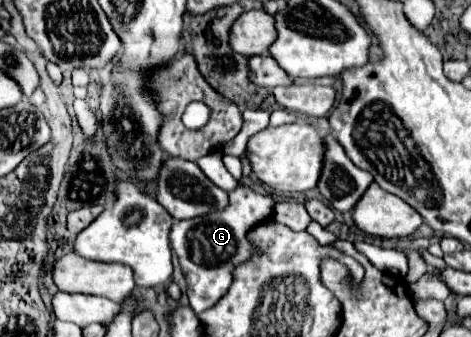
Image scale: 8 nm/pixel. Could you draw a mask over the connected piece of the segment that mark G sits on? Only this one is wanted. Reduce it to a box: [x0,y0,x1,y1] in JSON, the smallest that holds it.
[170,184,274,314]

